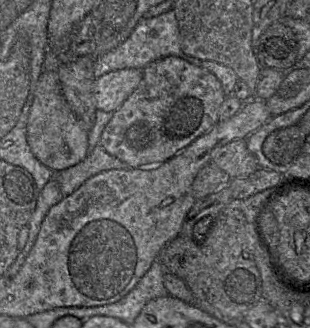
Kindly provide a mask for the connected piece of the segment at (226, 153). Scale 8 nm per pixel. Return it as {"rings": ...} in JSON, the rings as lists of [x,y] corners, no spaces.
{"rings":[[[246,139],[234,140],[215,150],[211,163],[224,171],[230,179],[249,176],[260,168],[256,156],[247,147]]]}

